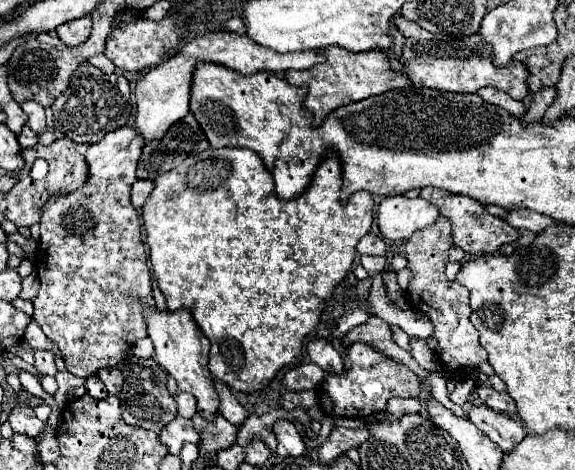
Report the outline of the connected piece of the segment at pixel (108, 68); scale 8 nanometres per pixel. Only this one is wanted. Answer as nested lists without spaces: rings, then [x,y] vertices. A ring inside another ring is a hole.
[[[102,53],[100,55],[94,55],[94,57],[88,57],[86,59],[86,63],[90,63],[90,65],[94,65],[94,67],[98,67],[100,71],[104,71],[104,73],[112,73],[116,67],[114,67],[114,63],[110,63],[110,59],[106,59]]]

